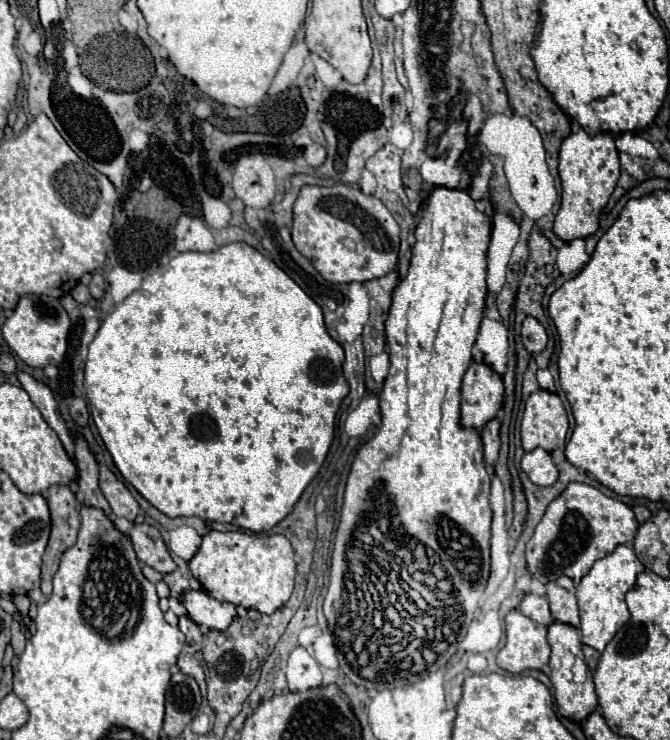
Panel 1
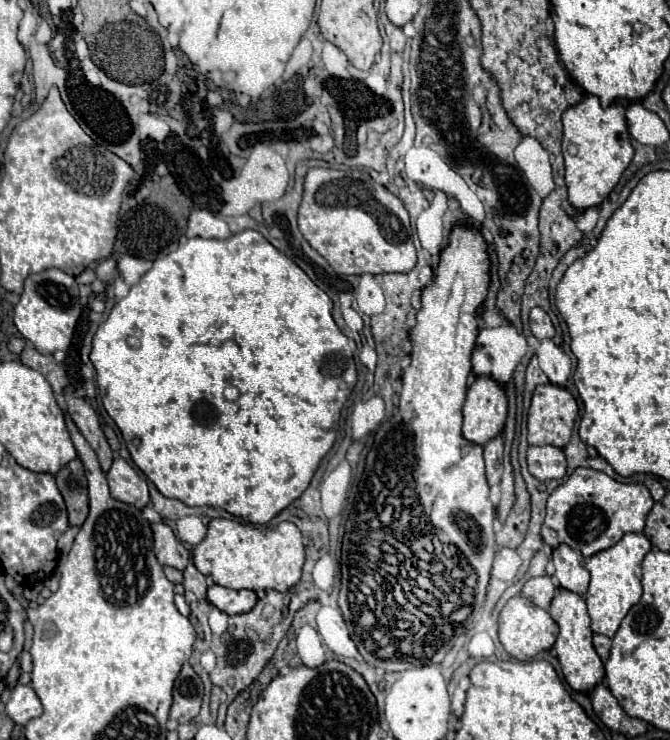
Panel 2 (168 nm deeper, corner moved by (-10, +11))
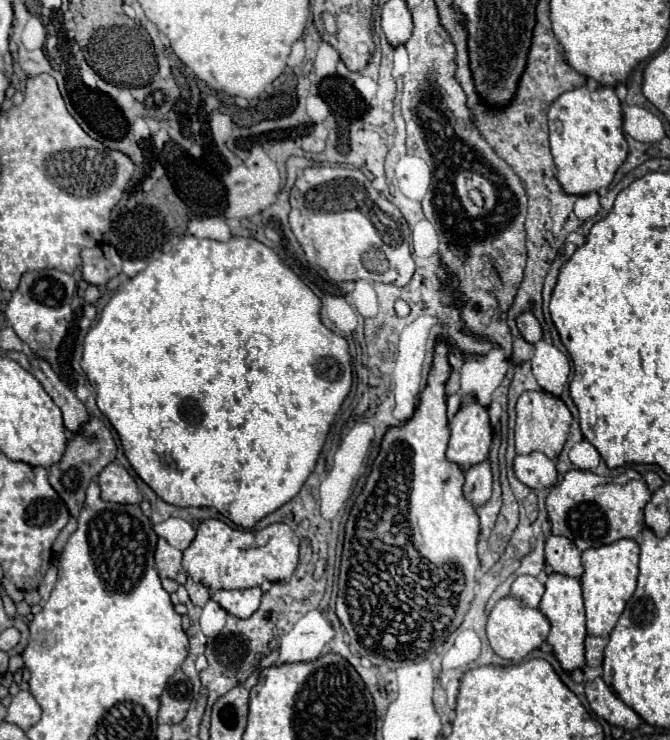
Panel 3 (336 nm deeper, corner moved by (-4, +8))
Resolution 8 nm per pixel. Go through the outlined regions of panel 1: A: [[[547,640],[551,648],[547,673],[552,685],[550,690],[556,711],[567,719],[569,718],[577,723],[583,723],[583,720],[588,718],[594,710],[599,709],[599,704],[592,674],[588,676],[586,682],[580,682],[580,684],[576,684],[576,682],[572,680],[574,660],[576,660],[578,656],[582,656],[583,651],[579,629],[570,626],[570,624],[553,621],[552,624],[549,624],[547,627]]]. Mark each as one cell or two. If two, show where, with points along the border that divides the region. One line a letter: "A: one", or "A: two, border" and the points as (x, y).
A: one

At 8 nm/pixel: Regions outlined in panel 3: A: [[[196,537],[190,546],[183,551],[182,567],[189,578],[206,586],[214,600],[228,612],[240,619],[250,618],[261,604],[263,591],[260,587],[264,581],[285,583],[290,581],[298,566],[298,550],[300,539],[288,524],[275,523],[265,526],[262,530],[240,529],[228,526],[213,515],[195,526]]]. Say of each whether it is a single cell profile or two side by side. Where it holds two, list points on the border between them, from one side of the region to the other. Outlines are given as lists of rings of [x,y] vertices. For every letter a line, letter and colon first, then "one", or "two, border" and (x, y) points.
A: two, border (258, 587), (245, 587), (243, 589), (223, 588), (212, 592)

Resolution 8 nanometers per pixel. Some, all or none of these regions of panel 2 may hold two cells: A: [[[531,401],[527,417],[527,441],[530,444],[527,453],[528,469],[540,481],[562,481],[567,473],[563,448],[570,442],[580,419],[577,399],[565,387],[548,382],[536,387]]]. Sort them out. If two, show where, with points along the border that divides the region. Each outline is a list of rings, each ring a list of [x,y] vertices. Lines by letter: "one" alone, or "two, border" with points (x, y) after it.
A: two, border (530, 446), (553, 444), (562, 449)

